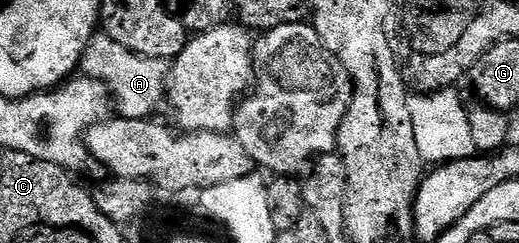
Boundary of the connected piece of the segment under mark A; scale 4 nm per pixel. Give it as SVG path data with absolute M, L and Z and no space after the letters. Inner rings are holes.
M98 32L93 35L92 41L89 42L85 49L85 55L81 57L80 73L87 78L99 80L106 88L109 89L112 101L115 103L115 110L123 118L144 118L152 119L153 114L160 108L161 104L166 101L166 87L169 81L170 63L160 58L144 58L127 48L123 44L115 44L111 36L104 32Z

